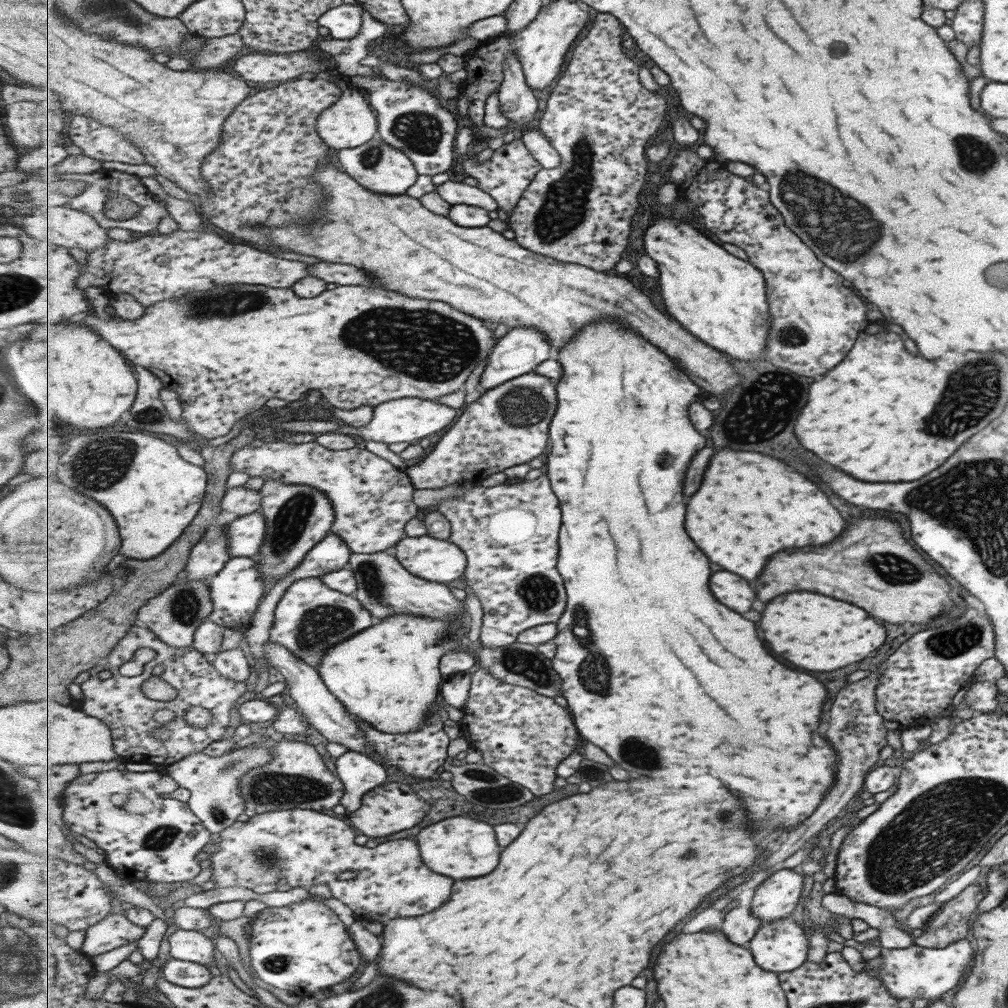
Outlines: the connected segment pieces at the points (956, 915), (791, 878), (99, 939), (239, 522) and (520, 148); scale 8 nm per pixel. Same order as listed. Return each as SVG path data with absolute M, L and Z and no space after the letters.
M971 884L961 890L957 896L942 903L939 912L937 912L937 914L935 914L935 916L933 916L933 918L931 918L923 928L922 934L917 938L913 938L913 944L929 948L944 947L949 943L965 938L965 933L967 932L967 921L974 917L979 900L985 896L985 892L981 892L979 888L978 885Z
M780 868L755 889L751 902L753 916L763 923L791 916L802 901L801 892L803 876L799 870Z
M114 911L86 930L80 950L91 957L99 956L129 942L137 942L145 929L131 922L122 911Z
M261 509L245 516L232 517L231 524L225 526L231 558L259 554L265 544L267 530L267 519Z
M513 140L495 150L493 156L479 166L477 160L471 155L462 160L463 172L477 180L477 186L485 190L497 203L498 206L508 214L511 214L517 204L521 201L524 193L529 189L537 172L544 170L532 150L522 140Z

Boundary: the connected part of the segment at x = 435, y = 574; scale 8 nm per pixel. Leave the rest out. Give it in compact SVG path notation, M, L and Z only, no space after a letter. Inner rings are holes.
M408 536L395 548L400 563L409 572L428 581L447 584L461 578L467 568L467 554L450 538Z

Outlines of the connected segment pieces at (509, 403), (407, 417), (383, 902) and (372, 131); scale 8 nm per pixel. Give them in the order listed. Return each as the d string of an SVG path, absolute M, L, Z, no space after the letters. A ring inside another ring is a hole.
M531 371L481 394L465 408L431 452L405 471L417 489L479 483L491 474L543 456L557 411L557 381Z
M417 397L393 399L390 402L373 407L373 418L363 428L355 428L345 424L339 425L341 434L354 434L361 436L365 441L384 442L385 444L397 444L397 442L415 443L421 438L427 438L431 434L437 434L451 426L459 416L459 410L446 406L435 399L422 399Z
M289 809L269 811L257 815L255 818L249 818L248 821L233 824L231 828L227 828L227 830L222 834L219 834L219 842L217 843L220 850L205 856L205 862L209 863L211 866L211 880L217 882L217 886L219 887L243 886L252 890L255 886L259 886L259 884L275 884L279 885L279 888L283 888L283 890L289 890L289 888L293 889L293 887L305 887L309 889L309 887L317 884L325 884L329 887L332 896L348 906L353 911L356 918L362 918L369 921L379 921L383 924L396 918L411 918L411 916L423 916L423 914L427 914L427 912L433 912L433 910L435 910L435 908L439 908L441 904L449 902L451 892L453 892L453 882L455 882L453 878L445 878L445 876L441 876L441 874L437 874L437 872L429 870L429 868L425 866L425 862L421 860L421 854L417 852L417 850L419 850L419 842L417 838L410 839L407 837L393 839L379 843L376 847L369 848L369 846L357 844L357 828L354 828L353 824L350 824L345 817L337 817L335 814L330 812L321 812L318 810ZM341 872L356 872L356 875L351 880L339 880L337 876L339 876Z
M353 87L343 90L341 100L325 110L317 124L320 136L333 150L355 149L367 145L379 134L377 111L369 105L367 95Z

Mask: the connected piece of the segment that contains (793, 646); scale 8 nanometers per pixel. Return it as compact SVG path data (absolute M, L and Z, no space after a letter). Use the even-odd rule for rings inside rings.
M793 592L771 602L763 612L765 640L775 652L805 670L831 672L855 664L875 652L883 640L885 630L865 610L841 600L833 600L809 592Z

